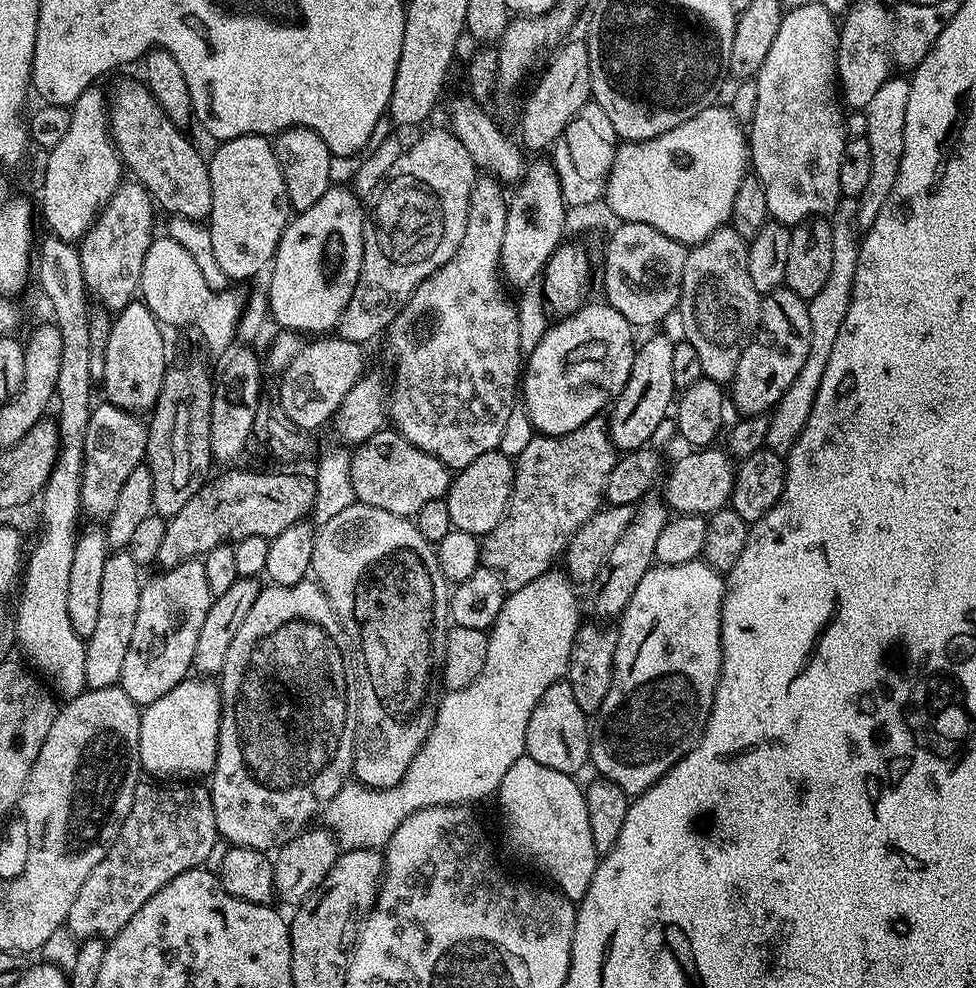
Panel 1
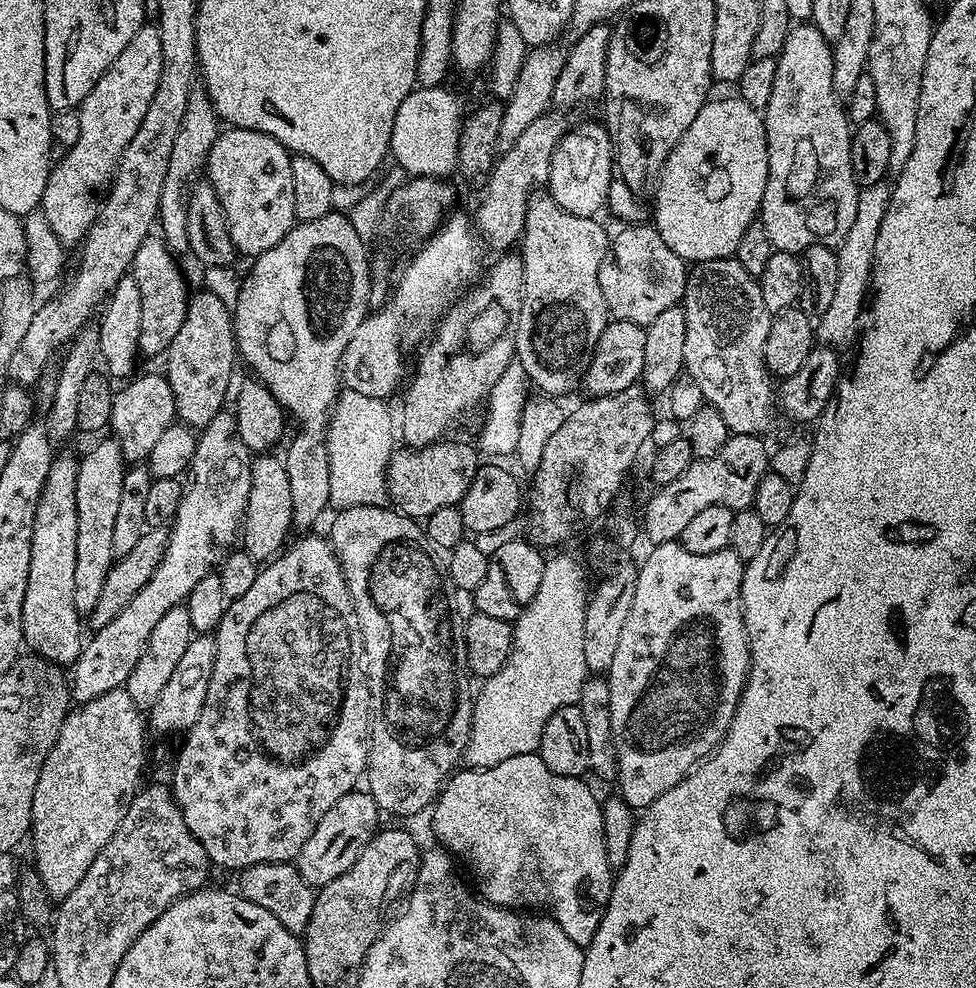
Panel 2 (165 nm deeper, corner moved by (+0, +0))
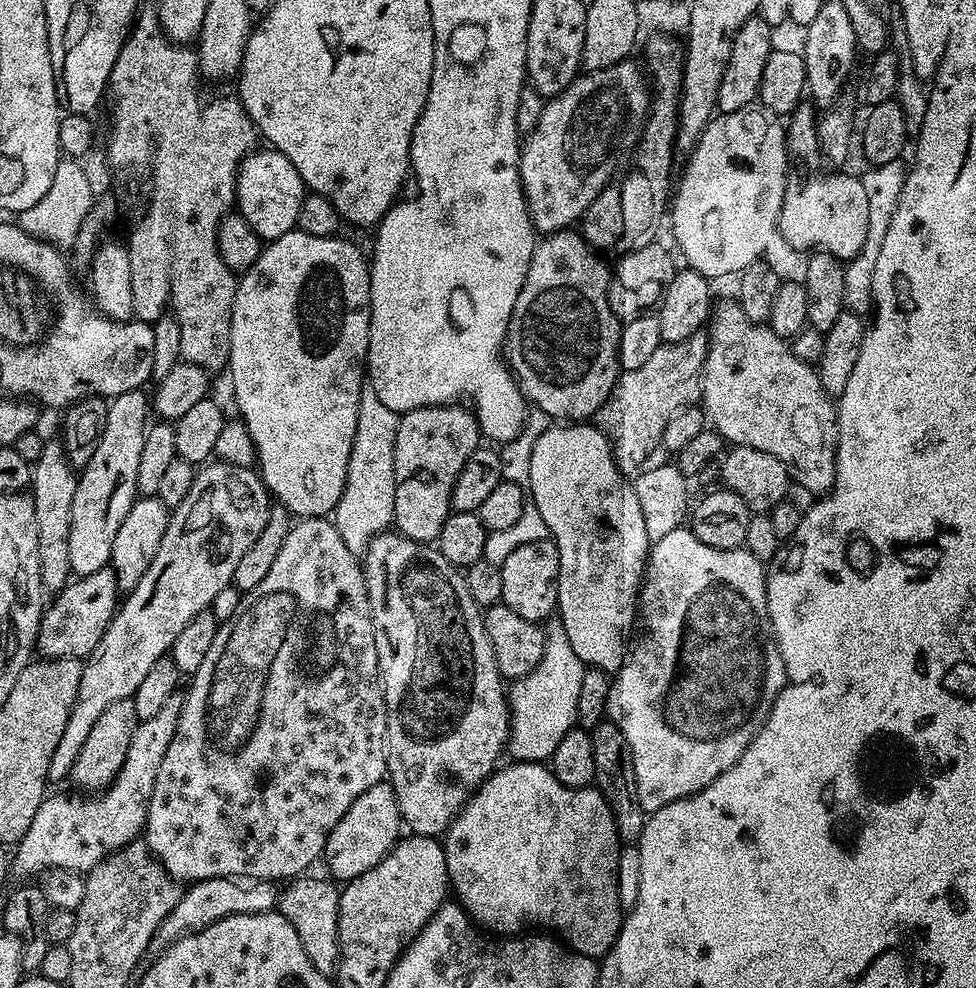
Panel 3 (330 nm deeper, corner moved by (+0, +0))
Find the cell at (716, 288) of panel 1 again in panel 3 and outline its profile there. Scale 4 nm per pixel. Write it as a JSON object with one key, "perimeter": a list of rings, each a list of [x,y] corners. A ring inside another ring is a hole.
{"perimeter":[[[729,298],[729,300],[717,299],[713,303],[710,319],[706,325],[706,335],[708,338],[708,353],[704,362],[704,374],[702,377],[702,407],[707,420],[715,432],[721,436],[729,445],[750,446],[754,450],[762,450],[766,454],[774,454],[778,462],[782,462],[788,467],[791,479],[795,483],[806,486],[806,490],[814,490],[817,494],[827,494],[832,490],[832,483],[836,481],[836,443],[838,442],[838,426],[836,425],[836,409],[833,397],[828,395],[826,389],[820,381],[820,373],[813,365],[802,362],[791,350],[789,341],[778,338],[774,330],[769,328],[767,323],[755,324],[742,314],[742,306],[739,300]]]}

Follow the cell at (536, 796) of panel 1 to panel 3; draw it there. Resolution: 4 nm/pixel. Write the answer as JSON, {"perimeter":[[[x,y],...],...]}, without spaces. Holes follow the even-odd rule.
{"perimeter":[[[508,762],[505,768],[497,767],[491,776],[480,783],[479,788],[472,793],[472,797],[465,802],[464,809],[452,819],[452,825],[442,837],[442,843],[446,854],[446,870],[451,891],[460,907],[481,929],[492,934],[520,934],[532,929],[547,930],[559,937],[572,951],[581,952],[583,956],[593,958],[602,958],[614,946],[620,933],[622,919],[622,909],[618,902],[618,878],[616,877],[622,841],[616,830],[610,806],[595,787],[571,788],[564,785],[555,776],[551,767],[540,762]]]}

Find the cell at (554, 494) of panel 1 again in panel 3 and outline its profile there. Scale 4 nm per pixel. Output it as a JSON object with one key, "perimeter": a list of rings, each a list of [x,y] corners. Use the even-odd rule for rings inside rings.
{"perimeter":[[[699,331],[682,342],[661,343],[653,356],[643,366],[638,366],[638,370],[623,370],[617,375],[612,393],[596,411],[594,427],[607,438],[621,474],[635,477],[649,463],[648,455],[661,447],[666,422],[674,418],[678,409],[695,405],[701,399],[707,353],[707,335]]]}

